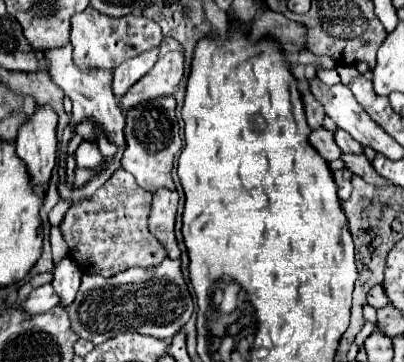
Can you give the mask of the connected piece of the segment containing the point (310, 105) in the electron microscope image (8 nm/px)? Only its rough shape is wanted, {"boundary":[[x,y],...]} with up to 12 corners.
{"boundary":[[310,91],[302,93],[310,129],[322,127],[326,113]]}

